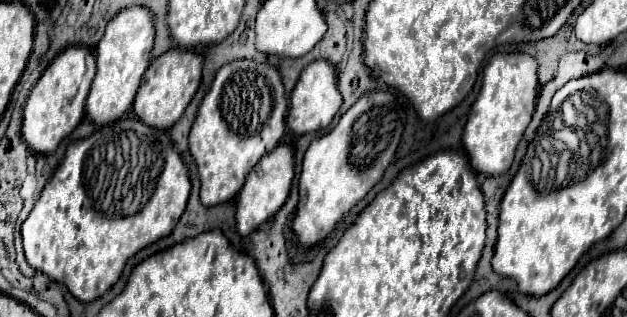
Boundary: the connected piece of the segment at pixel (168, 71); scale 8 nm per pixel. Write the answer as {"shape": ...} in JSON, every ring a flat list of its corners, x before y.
{"shape":[[169,49,167,53,153,59,135,95,133,109,137,117,145,125,151,125,155,129,173,127,181,119,183,111,187,109,191,97,195,95,201,83,201,67,203,67,203,57,193,49]]}

